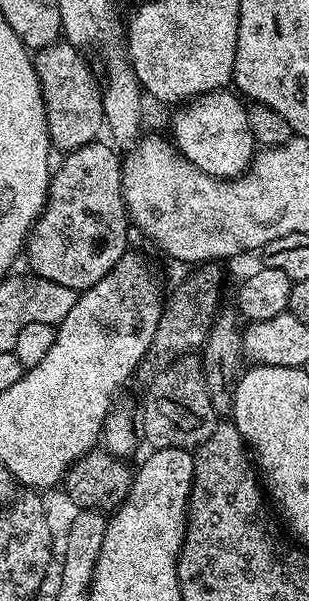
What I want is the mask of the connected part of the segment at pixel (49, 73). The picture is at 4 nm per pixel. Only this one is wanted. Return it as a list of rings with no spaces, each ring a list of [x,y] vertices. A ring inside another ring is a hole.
[[[57,42],[46,46],[45,48],[39,49],[34,56],[38,82],[42,86],[42,98],[46,106],[48,137],[52,140],[53,149],[60,151],[61,148],[61,153],[64,154],[93,143],[99,137],[96,135],[100,131],[103,133],[106,128],[104,122],[104,93],[102,91],[102,84],[98,79],[97,73],[95,76],[92,73],[91,66],[84,61],[84,56],[85,53],[81,49],[67,42]]]

